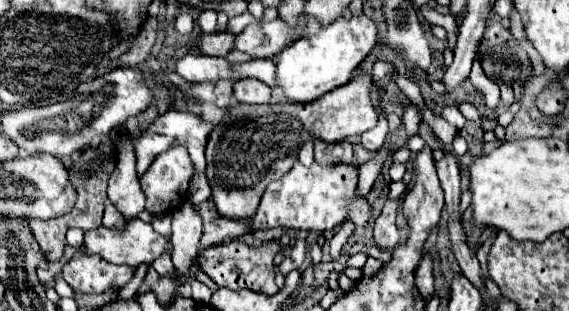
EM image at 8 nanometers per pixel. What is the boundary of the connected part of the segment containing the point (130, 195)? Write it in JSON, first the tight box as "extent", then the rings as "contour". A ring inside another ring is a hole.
{"extent":[108,141,146,221],"contour":[[[118,141],[118,149],[122,149],[122,157],[118,157],[118,169],[110,177],[108,199],[126,221],[132,221],[146,209],[146,195],[138,183],[134,145],[130,141]]]}

